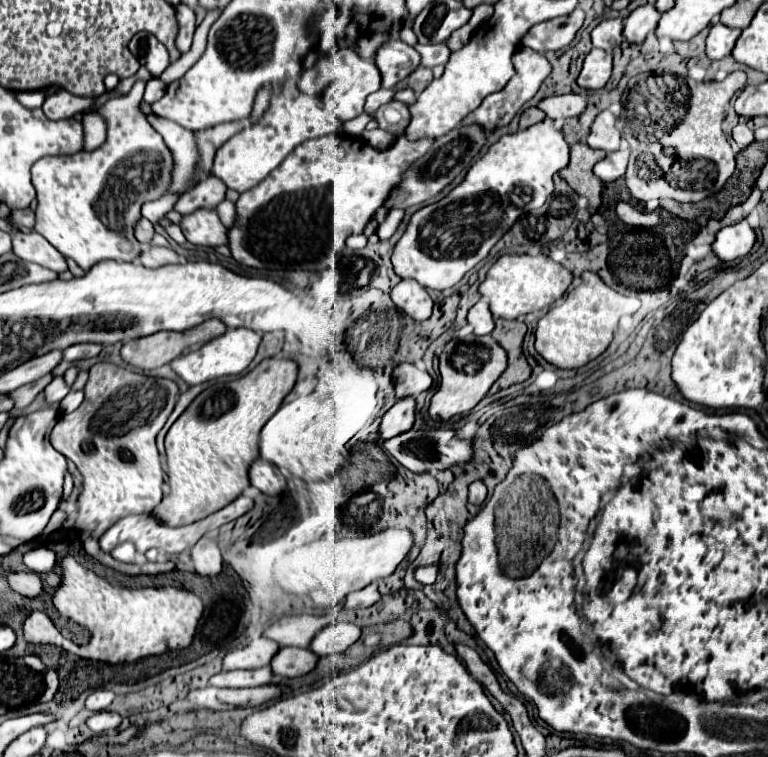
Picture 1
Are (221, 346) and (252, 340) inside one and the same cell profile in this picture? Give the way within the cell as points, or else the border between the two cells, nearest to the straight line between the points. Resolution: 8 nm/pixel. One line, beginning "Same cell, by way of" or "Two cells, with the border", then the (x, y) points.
Same cell, by way of (236, 339)

